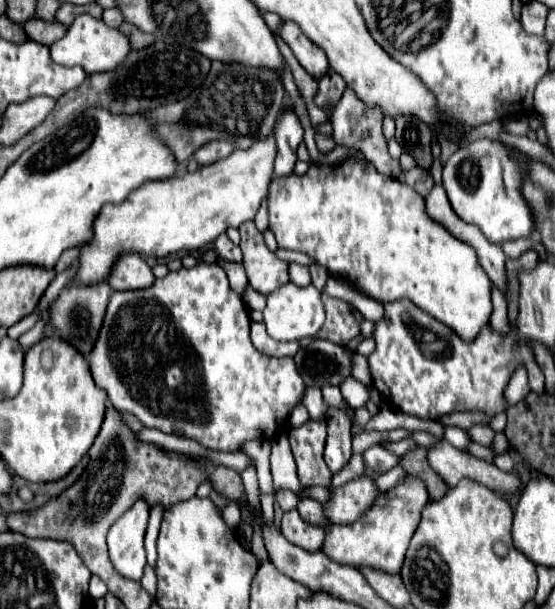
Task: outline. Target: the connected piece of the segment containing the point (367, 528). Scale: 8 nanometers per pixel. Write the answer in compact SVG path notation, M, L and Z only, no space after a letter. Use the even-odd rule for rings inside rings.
M405 475L393 489L379 493L371 509L367 509L355 523L351 525L329 525L321 551L337 561L351 567L367 565L381 569L385 573L399 573L403 565L405 551L409 541L417 529L421 509L427 505L427 489L421 479Z

